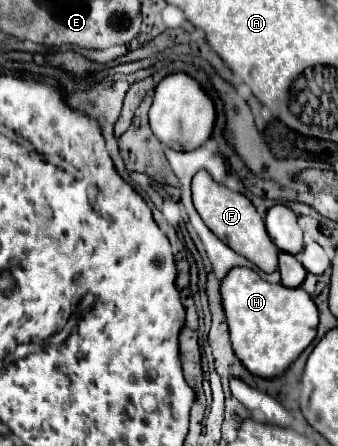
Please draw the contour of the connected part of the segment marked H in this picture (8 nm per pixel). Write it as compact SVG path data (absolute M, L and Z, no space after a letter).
M232 268L220 284L220 294L234 354L254 376L280 376L316 336L316 304L300 288L254 280L254 270Z

